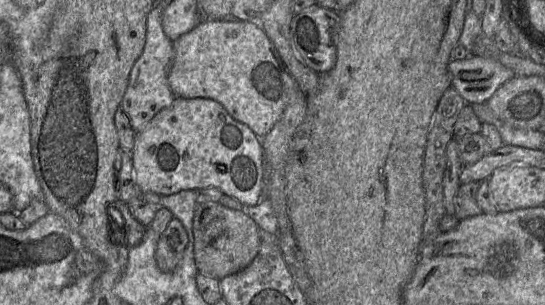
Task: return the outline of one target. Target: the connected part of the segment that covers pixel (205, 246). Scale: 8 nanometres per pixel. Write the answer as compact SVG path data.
M220 202L196 204L192 228L197 270L218 280L245 269L261 247L260 228L255 221L242 210L226 208Z

